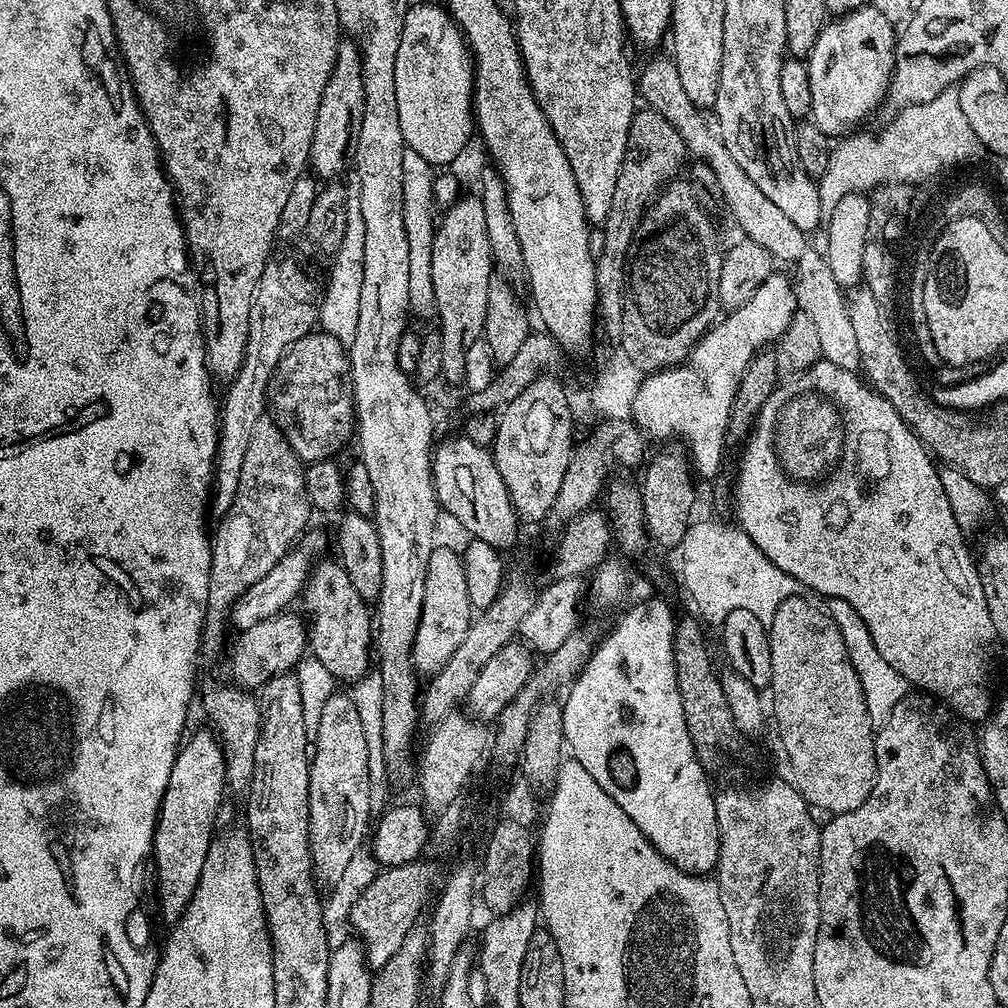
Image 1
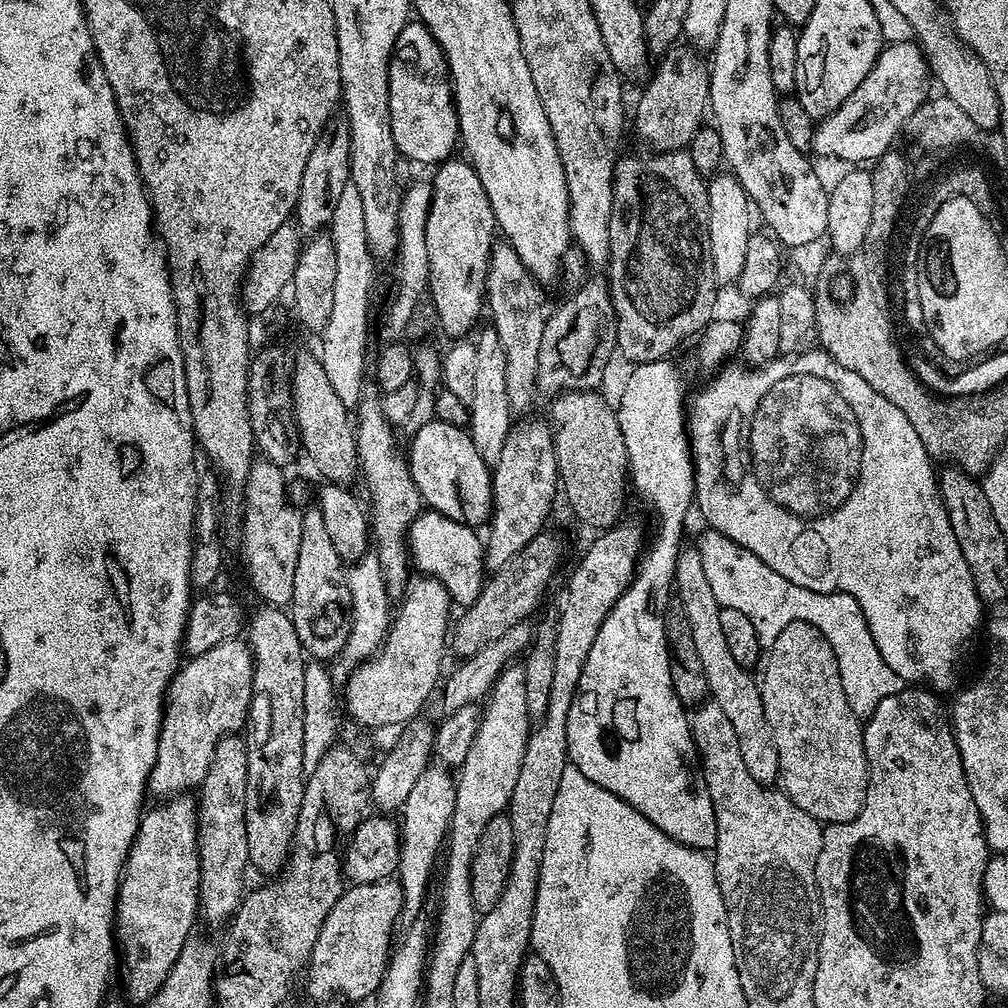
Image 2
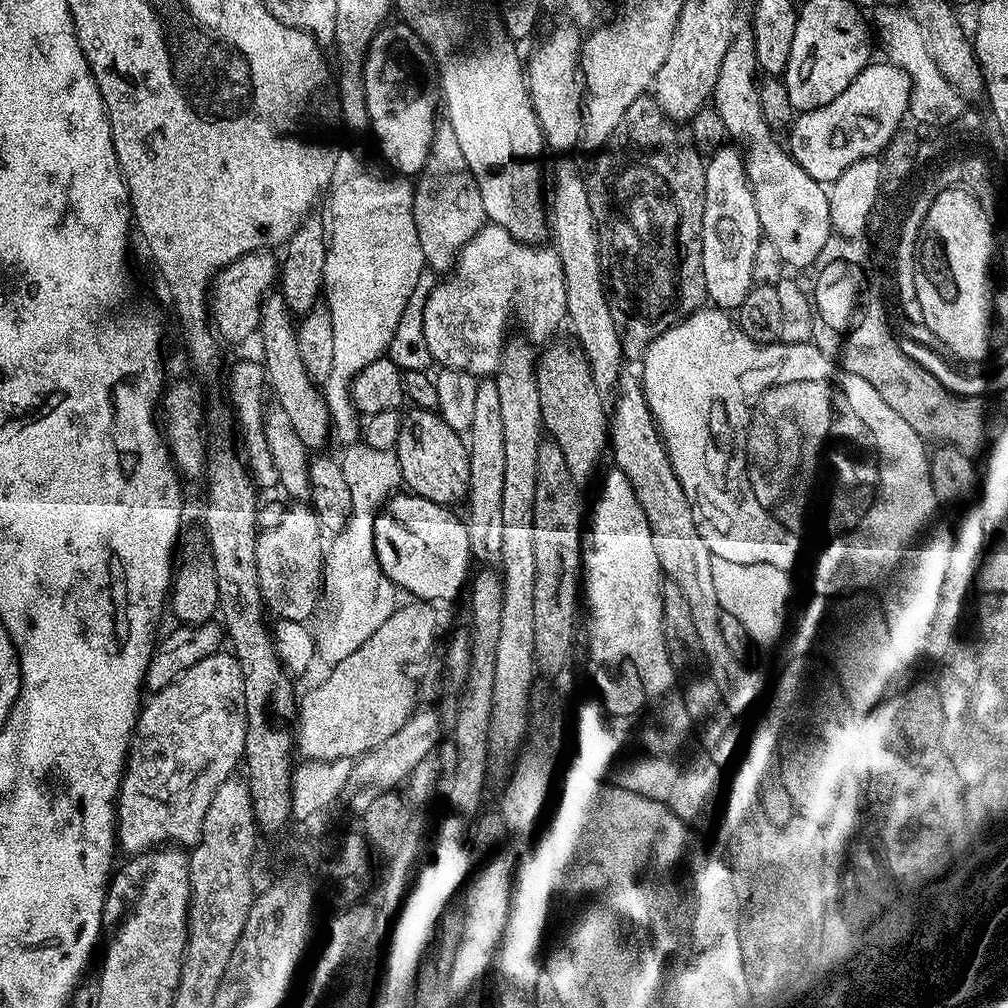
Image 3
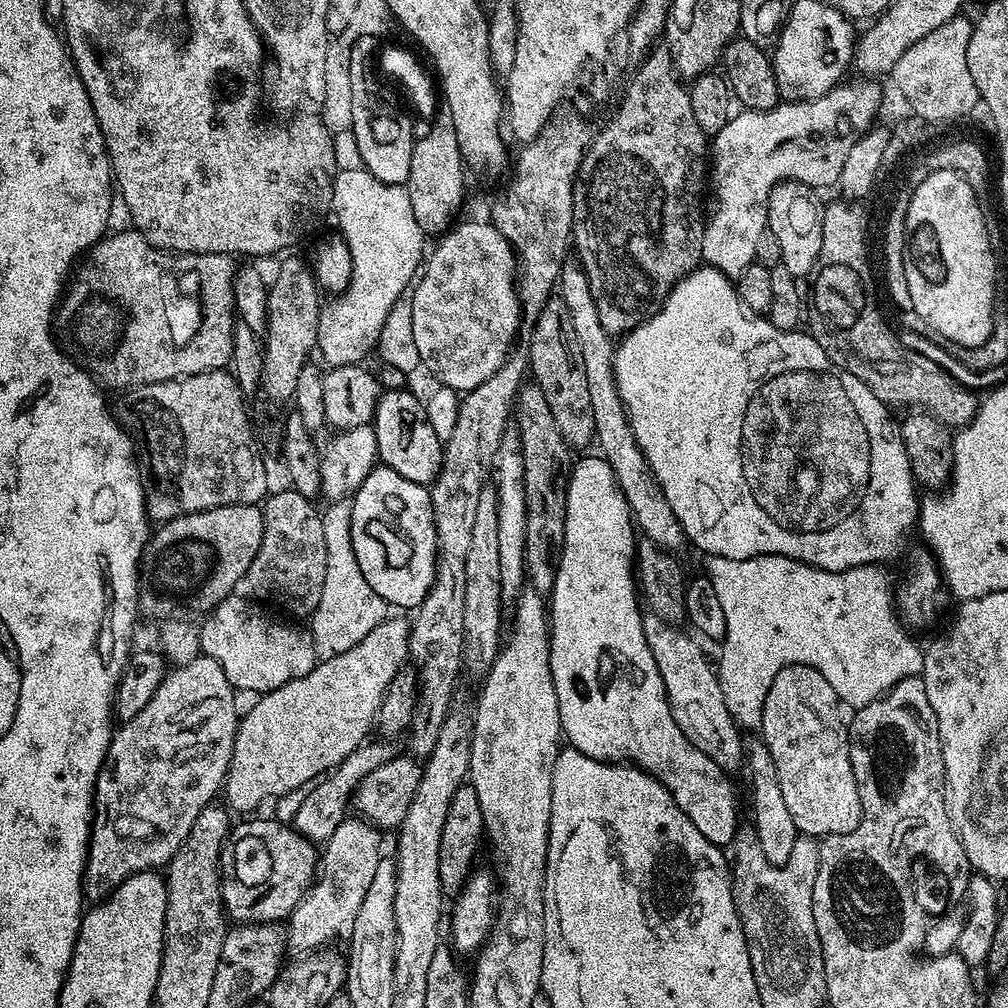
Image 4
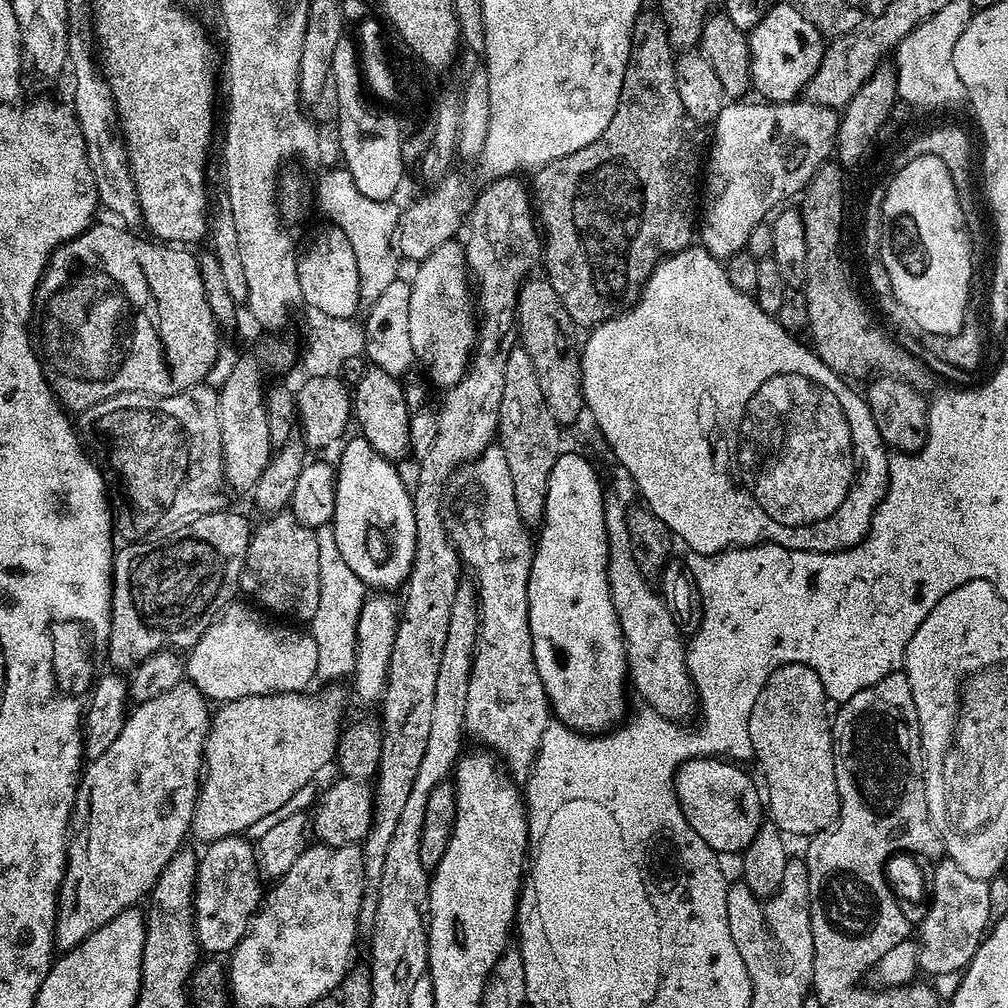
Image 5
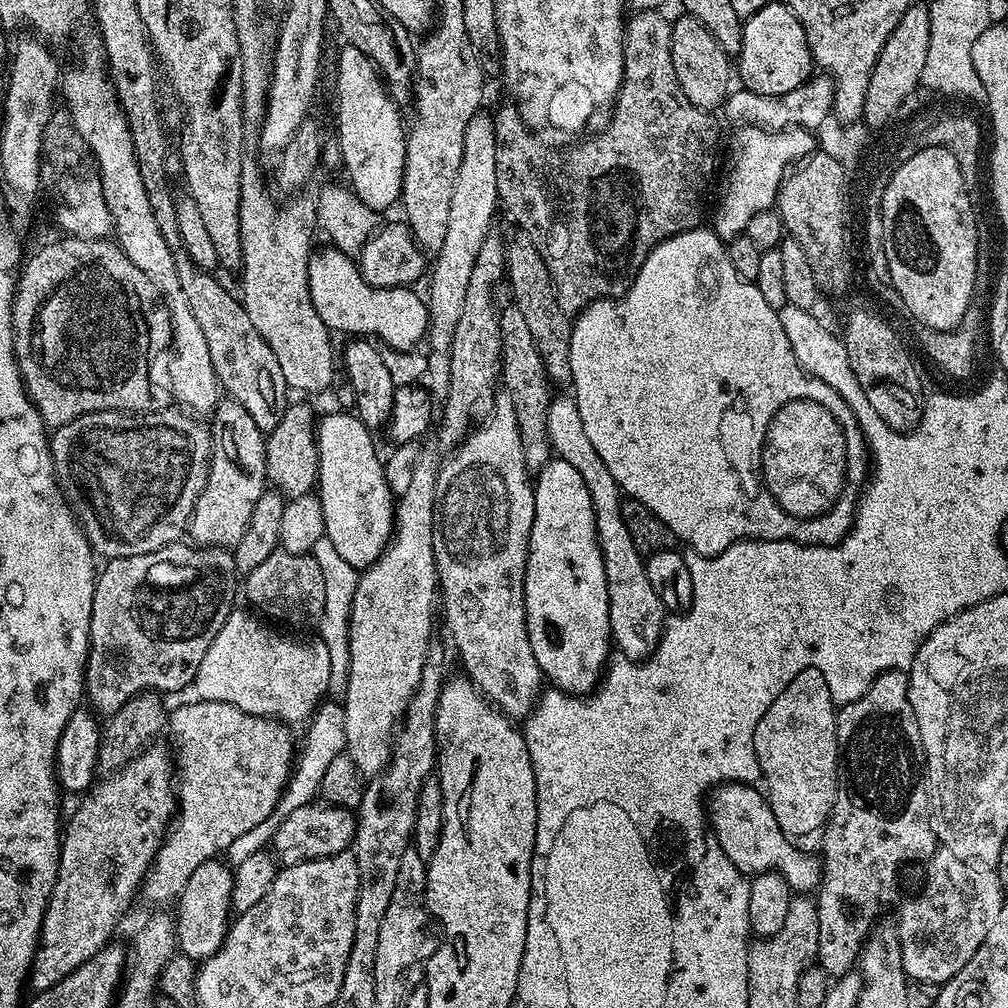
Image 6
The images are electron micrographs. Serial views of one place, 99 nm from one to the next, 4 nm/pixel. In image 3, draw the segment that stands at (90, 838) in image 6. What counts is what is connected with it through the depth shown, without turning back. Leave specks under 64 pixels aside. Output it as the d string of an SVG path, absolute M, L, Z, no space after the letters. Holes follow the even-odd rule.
M231 651L214 652L202 658L202 662L194 662L194 666L180 672L178 678L162 690L151 693L140 709L132 742L128 745L124 775L120 777L120 791L116 793L114 836L119 851L121 848L124 854L135 854L165 842L195 844L200 838L204 810L213 790L241 763L247 729L244 679Z

